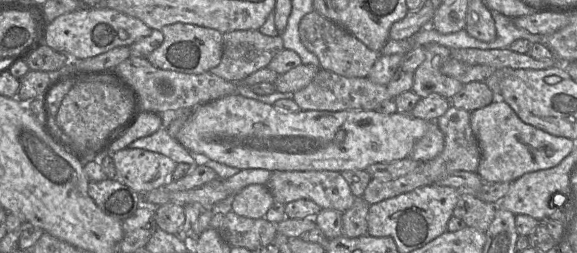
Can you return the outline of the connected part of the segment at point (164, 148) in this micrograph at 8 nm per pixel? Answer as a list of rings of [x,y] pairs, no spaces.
[[[161,127],[155,133],[135,140],[128,148],[157,152],[169,157],[177,164],[185,163],[195,167],[200,163],[200,158],[184,148],[175,138],[171,137],[167,128]]]

